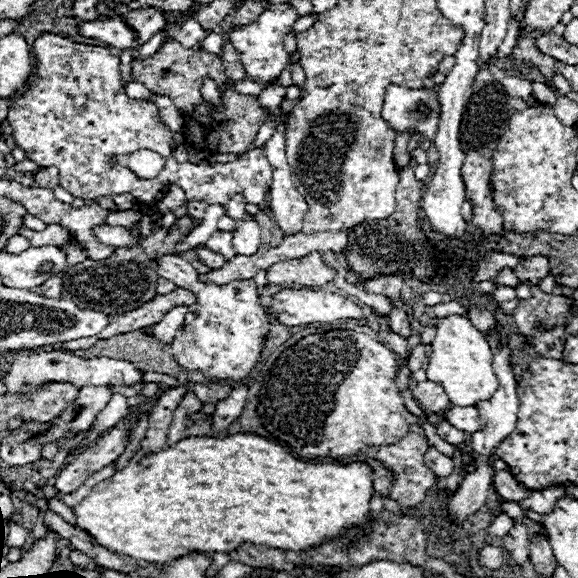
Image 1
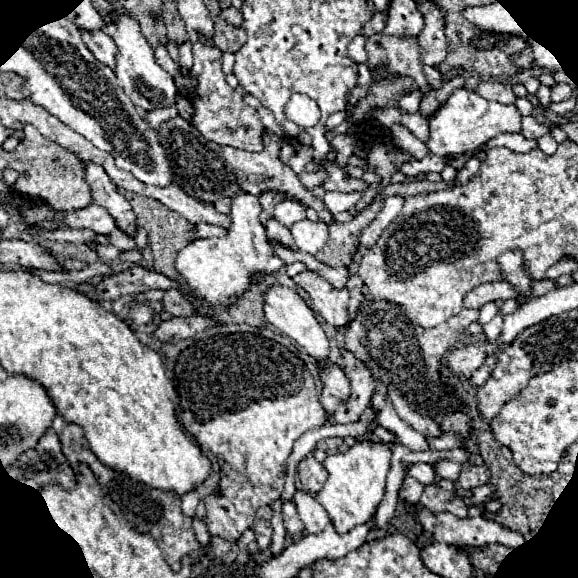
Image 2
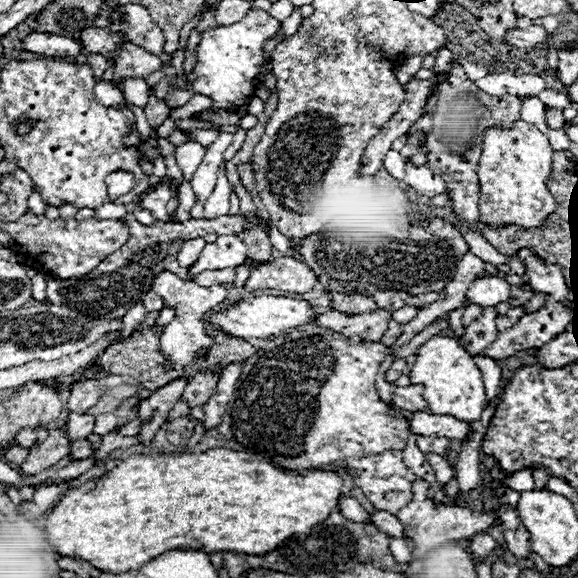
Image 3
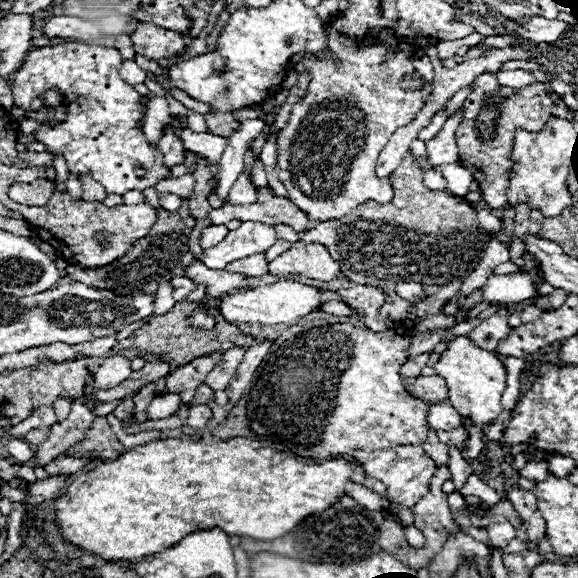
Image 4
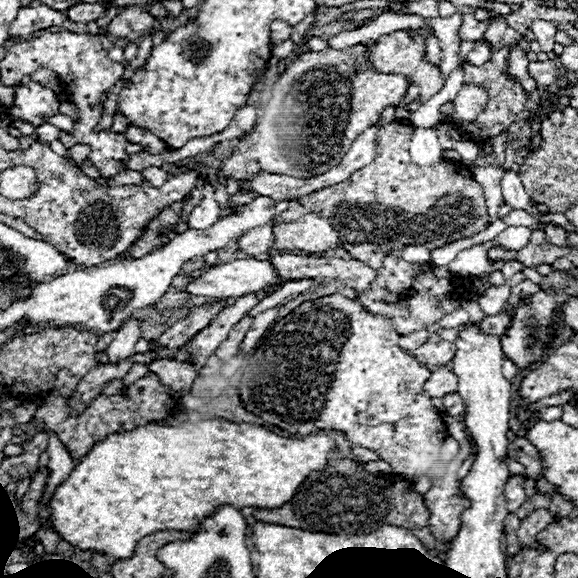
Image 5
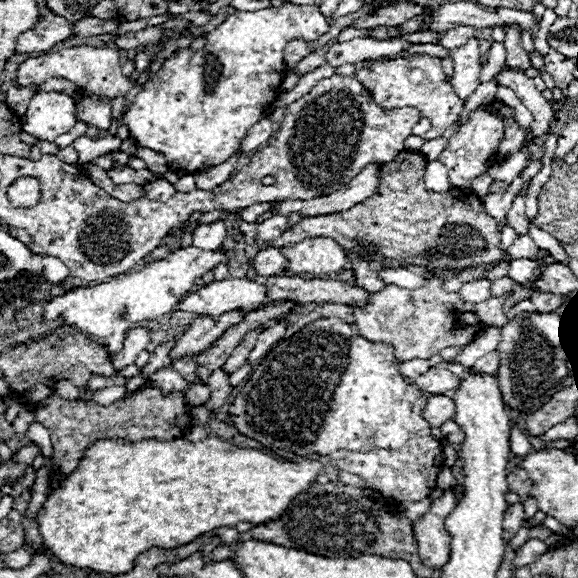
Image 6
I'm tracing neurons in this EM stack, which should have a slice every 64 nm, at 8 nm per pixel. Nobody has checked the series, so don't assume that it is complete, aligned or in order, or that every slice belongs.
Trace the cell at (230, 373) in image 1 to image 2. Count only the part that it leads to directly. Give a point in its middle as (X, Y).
(215, 270)

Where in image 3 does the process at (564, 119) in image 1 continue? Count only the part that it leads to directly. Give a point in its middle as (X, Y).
(554, 117)

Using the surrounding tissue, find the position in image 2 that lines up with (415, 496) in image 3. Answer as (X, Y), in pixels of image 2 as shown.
(240, 538)

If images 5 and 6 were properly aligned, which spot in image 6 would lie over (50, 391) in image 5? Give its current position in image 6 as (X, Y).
(49, 402)

